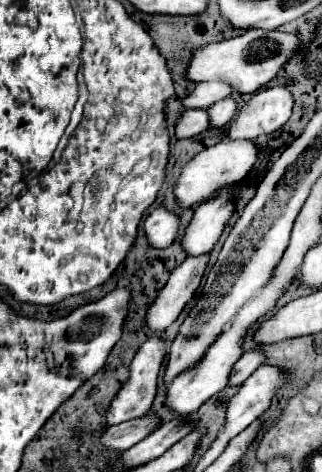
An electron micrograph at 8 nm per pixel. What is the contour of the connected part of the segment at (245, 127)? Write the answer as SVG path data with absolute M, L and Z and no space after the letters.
M286 87L262 89L238 111L234 123L230 123L228 139L256 139L274 133L290 119L292 109L294 97Z

